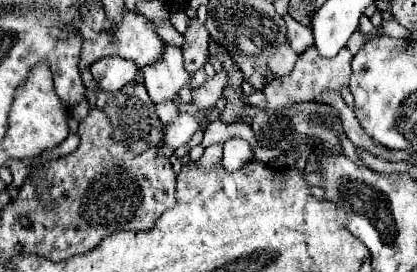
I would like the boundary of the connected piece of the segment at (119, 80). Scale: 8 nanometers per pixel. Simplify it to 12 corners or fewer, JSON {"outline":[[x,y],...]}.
{"outline":[[118,56],[90,66],[96,84],[116,92],[134,82],[134,62]]}

